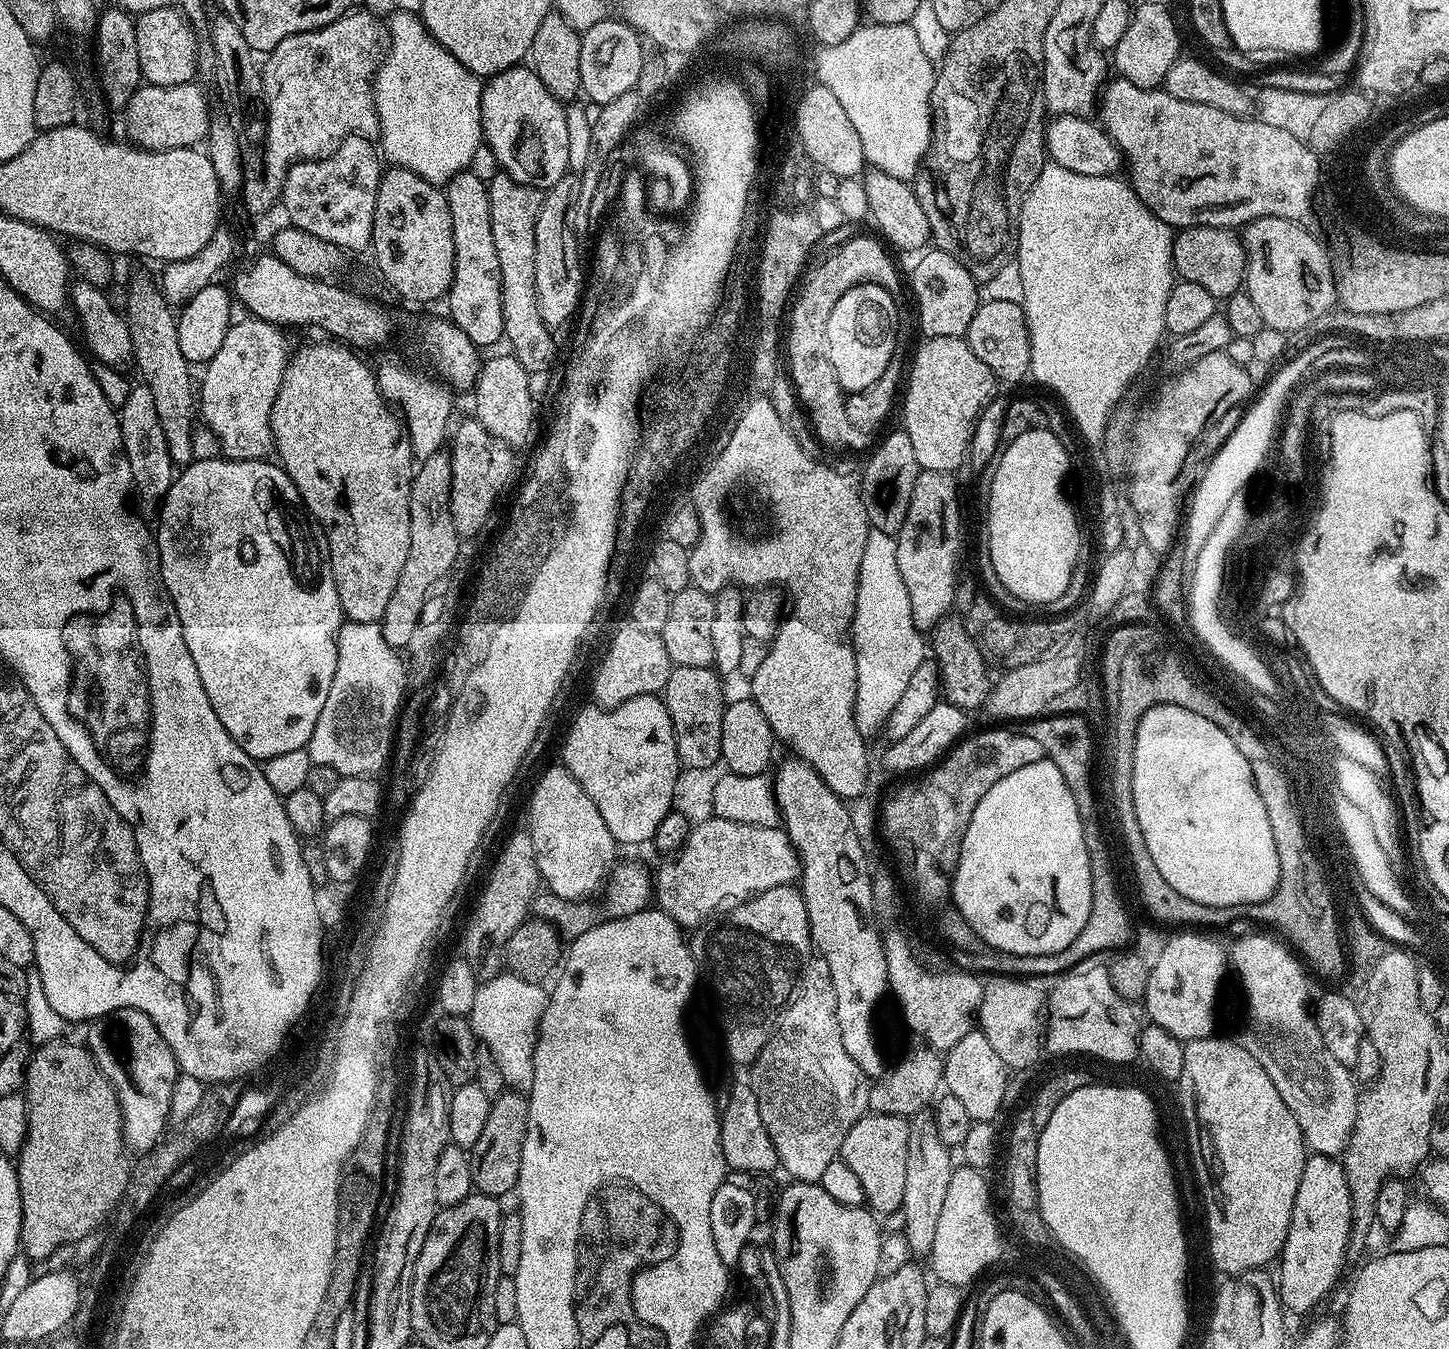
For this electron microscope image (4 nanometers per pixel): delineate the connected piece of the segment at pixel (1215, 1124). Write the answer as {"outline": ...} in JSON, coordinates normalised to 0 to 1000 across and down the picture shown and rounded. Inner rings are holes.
{"outline":[[[837,766],[817,774],[817,787],[813,806],[814,806],[814,821],[817,824],[817,833],[820,835],[818,844],[825,847],[825,860],[828,860],[828,872],[831,872],[831,884],[833,884],[834,896],[836,896],[836,926],[833,927],[833,930],[837,934],[841,942],[845,943],[845,947],[851,947],[858,943],[872,941],[877,934],[879,936],[886,926],[888,915],[890,912],[890,903],[893,900],[893,888],[896,888],[896,876],[899,876],[901,849],[899,838],[896,835],[896,829],[890,826],[888,817],[885,817],[885,811],[879,808],[879,802],[876,802],[874,793],[871,793],[871,790],[868,790],[868,787],[863,784],[863,778],[860,778],[858,774],[852,770],[847,771],[842,767]]]}

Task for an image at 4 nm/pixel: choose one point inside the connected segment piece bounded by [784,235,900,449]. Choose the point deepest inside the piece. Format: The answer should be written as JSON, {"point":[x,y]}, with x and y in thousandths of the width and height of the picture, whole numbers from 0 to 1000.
{"point":[596,193]}

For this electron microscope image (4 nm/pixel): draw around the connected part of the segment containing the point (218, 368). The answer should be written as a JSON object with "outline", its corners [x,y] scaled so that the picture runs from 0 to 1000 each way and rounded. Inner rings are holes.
{"outline":[[[170,236],[164,236],[157,243],[156,251],[153,251],[153,256],[148,265],[140,274],[141,282],[137,285],[137,304],[141,308],[140,314],[144,320],[149,322],[152,329],[152,335],[158,341],[185,341],[188,337],[188,316],[186,310],[189,295],[192,295],[192,289],[195,286],[196,275],[199,271],[200,257],[196,250],[197,244],[192,240],[183,237]]]}

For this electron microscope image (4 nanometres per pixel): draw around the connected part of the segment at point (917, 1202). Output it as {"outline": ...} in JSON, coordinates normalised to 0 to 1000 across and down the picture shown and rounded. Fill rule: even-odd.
{"outline":[[[636,823],[629,828],[628,855],[625,860],[625,877],[623,885],[623,894],[621,903],[624,904],[622,915],[626,918],[629,931],[640,933],[644,927],[645,913],[648,901],[650,900],[651,890],[654,880],[656,879],[658,861],[655,855],[655,850],[647,844],[645,827],[643,824]]]}

